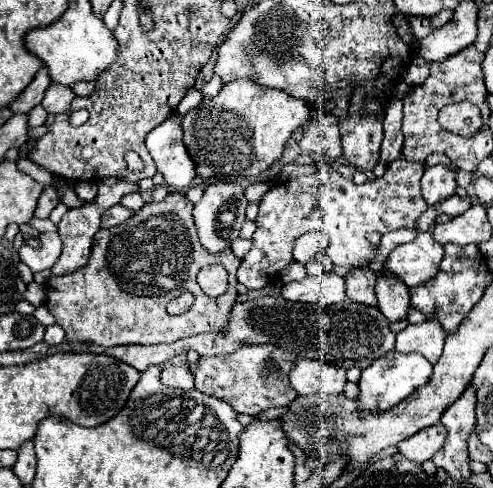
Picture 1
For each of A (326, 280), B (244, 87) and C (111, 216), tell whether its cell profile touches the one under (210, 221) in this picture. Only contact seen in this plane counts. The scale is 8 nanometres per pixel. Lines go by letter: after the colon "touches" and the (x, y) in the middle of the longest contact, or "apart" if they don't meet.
A: apart
B: touches (222, 182)
C: apart

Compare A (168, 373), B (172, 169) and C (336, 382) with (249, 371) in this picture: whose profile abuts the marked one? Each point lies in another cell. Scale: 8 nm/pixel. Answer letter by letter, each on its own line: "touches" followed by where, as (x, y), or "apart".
A: touches (191, 373)
B: apart
C: touches (289, 380)

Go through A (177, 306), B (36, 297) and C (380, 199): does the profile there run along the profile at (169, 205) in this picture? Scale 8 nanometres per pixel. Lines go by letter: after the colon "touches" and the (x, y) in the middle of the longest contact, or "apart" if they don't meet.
A: touches (175, 298)
B: touches (45, 293)
C: touches (236, 271)

